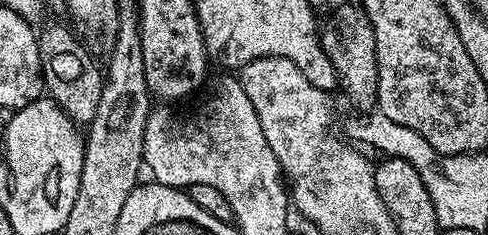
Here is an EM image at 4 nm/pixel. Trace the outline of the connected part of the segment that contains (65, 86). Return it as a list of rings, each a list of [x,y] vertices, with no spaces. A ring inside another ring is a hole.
[[[54,22],[45,26],[37,31],[45,93],[75,124],[89,124],[92,116],[96,116],[96,107],[100,105],[103,71],[94,63],[95,55],[69,25],[66,27]]]

